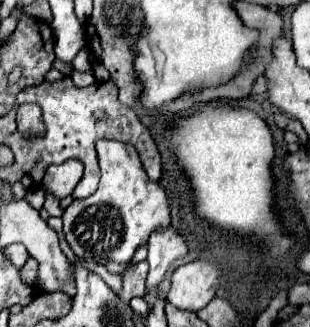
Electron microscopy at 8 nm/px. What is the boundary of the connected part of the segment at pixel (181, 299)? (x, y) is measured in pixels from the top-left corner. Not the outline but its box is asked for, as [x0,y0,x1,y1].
[168,261,222,311]

